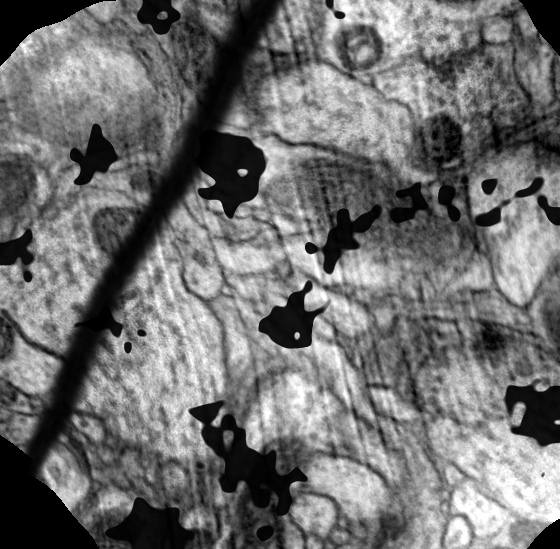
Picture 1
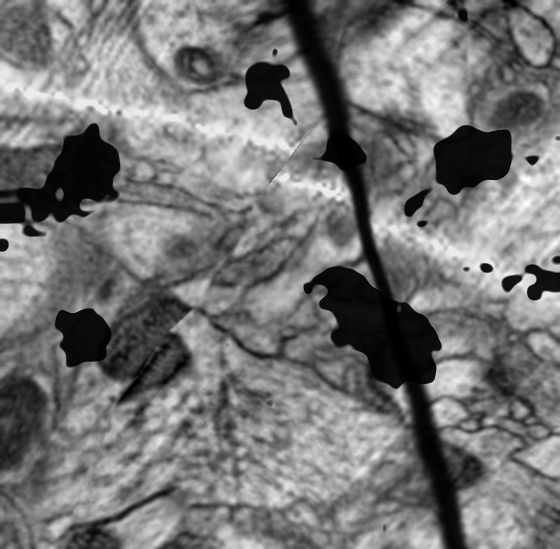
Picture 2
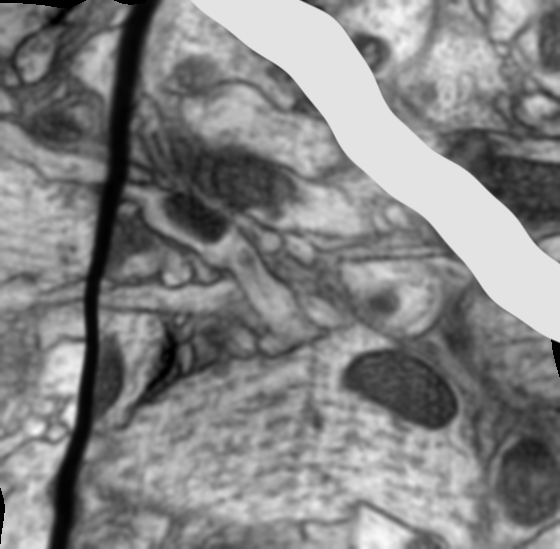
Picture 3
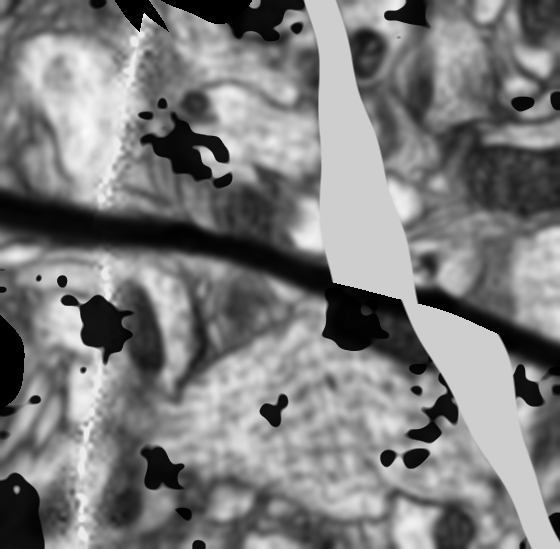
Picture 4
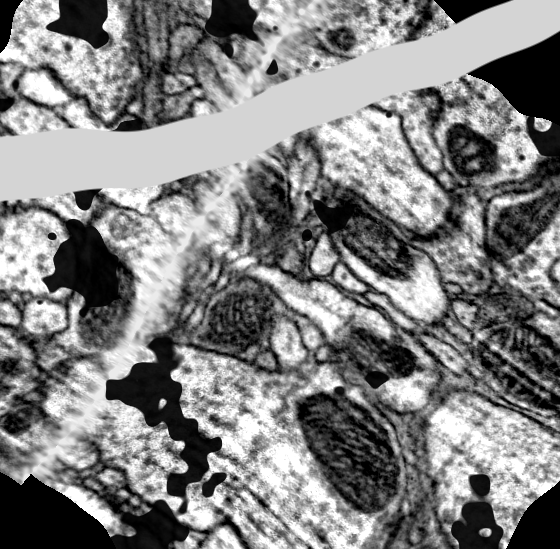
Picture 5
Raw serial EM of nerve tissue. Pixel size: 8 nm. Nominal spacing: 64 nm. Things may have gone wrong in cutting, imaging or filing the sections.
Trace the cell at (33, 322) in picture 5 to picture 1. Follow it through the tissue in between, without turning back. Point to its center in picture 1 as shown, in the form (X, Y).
(313, 514)

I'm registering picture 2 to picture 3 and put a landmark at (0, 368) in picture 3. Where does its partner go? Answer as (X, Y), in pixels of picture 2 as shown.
(531, 375)

